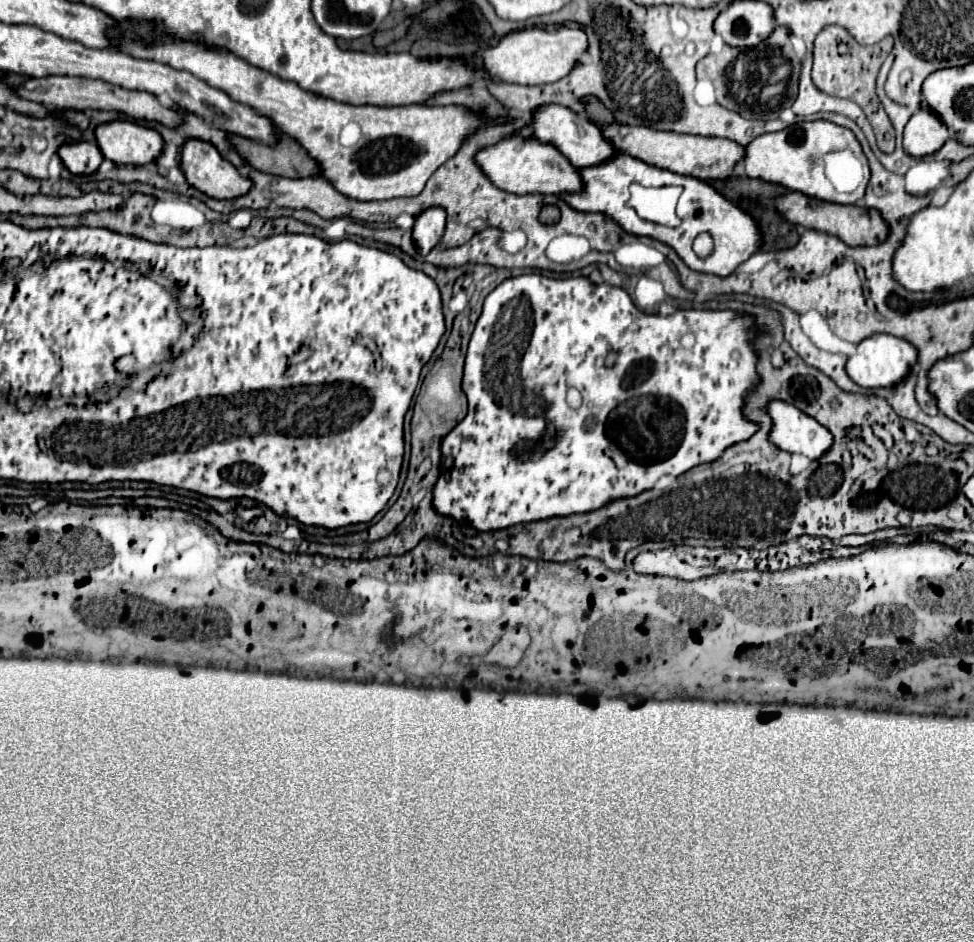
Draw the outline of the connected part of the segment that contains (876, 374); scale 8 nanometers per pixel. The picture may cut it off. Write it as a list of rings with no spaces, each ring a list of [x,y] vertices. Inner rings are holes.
[[[873,334],[857,344],[855,356],[847,358],[845,368],[849,378],[863,388],[887,388],[901,382],[909,372],[909,366],[915,362],[917,362],[917,350],[907,340],[901,340],[891,334]]]

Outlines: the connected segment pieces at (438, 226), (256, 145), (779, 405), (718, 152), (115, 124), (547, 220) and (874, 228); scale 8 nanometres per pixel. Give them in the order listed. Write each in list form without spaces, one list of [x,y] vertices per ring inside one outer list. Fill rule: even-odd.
[[[441,206],[427,208],[415,218],[413,224],[413,242],[421,256],[427,256],[435,248],[445,230],[445,210]]]
[[[227,134],[227,140],[237,150],[237,154],[259,172],[289,178],[305,178],[313,174],[319,176],[317,162],[309,158],[301,144],[297,144],[289,136],[281,136],[273,146],[237,134]]]
[[[771,400],[765,404],[765,410],[773,422],[769,440],[777,448],[791,454],[799,452],[815,460],[833,444],[833,436],[829,434],[829,430],[817,424],[813,418],[805,416],[795,406],[783,400]]]
[[[621,122],[613,124],[597,124],[601,130],[601,136],[605,142],[613,144],[617,152],[629,154],[645,164],[665,168],[683,176],[693,176],[699,180],[717,180],[717,178],[729,178],[733,174],[735,164],[743,158],[745,150],[731,142],[721,138],[703,138],[703,136],[689,136],[689,134],[677,134],[677,132],[661,132],[647,126],[629,126]]]
[[[113,120],[95,128],[95,138],[103,158],[123,166],[143,166],[153,162],[163,150],[157,130],[129,120]]]
[[[545,206],[541,210],[541,214],[539,214],[539,220],[543,224],[557,224],[557,220],[559,220],[559,208],[557,206]]]
[[[785,192],[785,194],[777,196],[775,208],[787,222],[837,236],[839,240],[843,240],[849,246],[875,246],[887,238],[887,224],[883,222],[881,214],[877,210],[871,210],[871,208],[843,206],[843,204],[813,200],[801,192]]]

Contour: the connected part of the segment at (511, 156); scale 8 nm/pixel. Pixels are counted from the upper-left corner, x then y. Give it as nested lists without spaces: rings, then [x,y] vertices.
[[[519,134],[503,138],[493,146],[479,148],[475,152],[477,166],[485,176],[493,182],[493,186],[513,192],[513,194],[563,194],[563,192],[579,192],[583,188],[577,168],[569,164],[557,148],[551,144],[541,144],[537,140],[525,140]]]

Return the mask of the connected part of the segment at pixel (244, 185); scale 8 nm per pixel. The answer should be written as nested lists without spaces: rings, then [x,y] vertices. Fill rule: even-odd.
[[[195,138],[187,140],[181,146],[181,170],[183,170],[183,174],[191,186],[195,186],[197,190],[205,192],[207,196],[219,198],[219,200],[243,196],[253,186],[247,176],[243,176],[237,168],[233,168],[233,164],[229,164],[225,158],[221,158],[221,154],[213,148],[213,144],[203,142],[203,140],[195,140]]]

